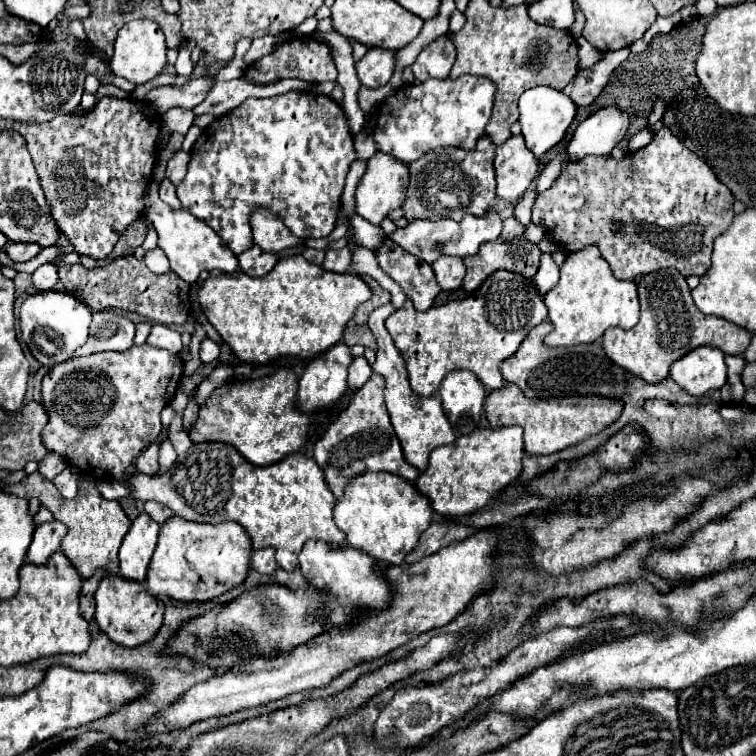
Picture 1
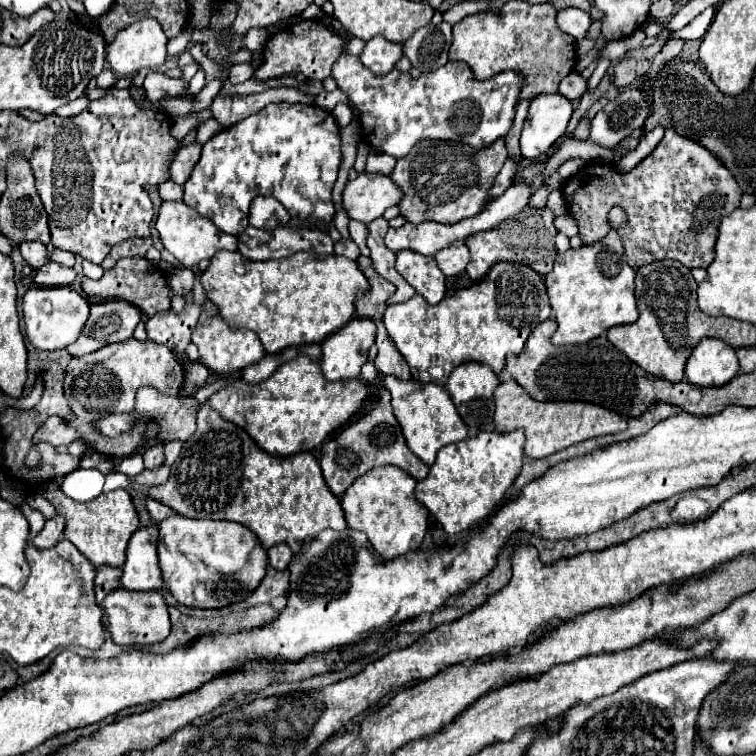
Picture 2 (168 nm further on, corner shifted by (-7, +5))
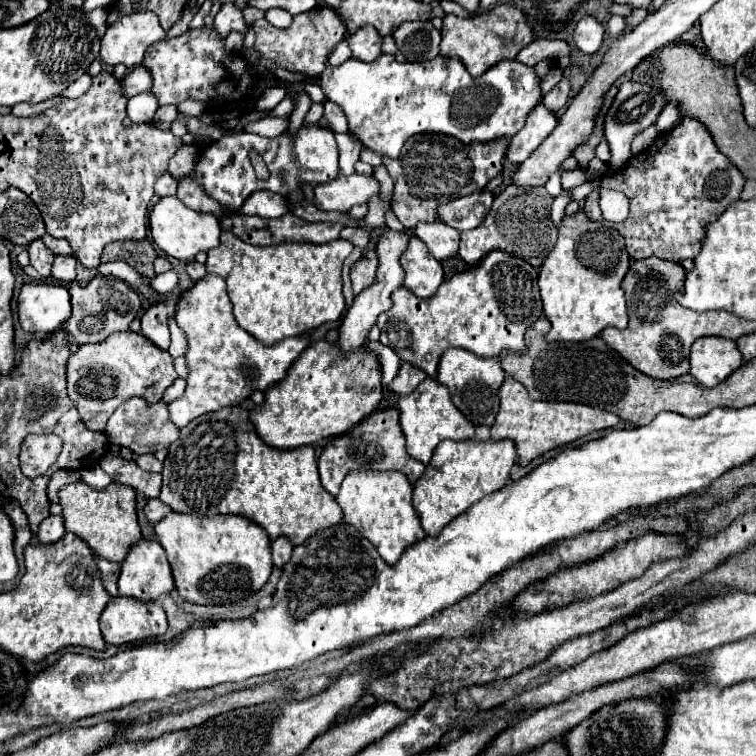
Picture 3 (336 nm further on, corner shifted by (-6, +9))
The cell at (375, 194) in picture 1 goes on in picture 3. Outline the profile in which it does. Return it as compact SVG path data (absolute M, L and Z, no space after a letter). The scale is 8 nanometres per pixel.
M338 175L314 189L314 205L320 211L350 211L350 207L368 203L378 193L378 181L366 175Z

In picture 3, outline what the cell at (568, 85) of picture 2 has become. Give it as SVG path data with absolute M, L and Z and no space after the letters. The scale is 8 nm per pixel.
M562 79L562 81L560 81L548 95L544 95L542 103L544 103L550 111L558 113L558 111L566 105L566 101L568 101L568 93L570 93L570 85L568 85L566 79Z

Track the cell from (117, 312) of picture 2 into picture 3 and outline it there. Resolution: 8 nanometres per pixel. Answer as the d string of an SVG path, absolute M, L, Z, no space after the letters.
M96 275L88 281L86 287L82 287L78 281L72 281L68 291L70 291L72 315L66 323L66 327L78 345L100 343L114 331L126 331L130 321L138 315L138 311L142 307L140 295L128 283L114 279L114 277Z

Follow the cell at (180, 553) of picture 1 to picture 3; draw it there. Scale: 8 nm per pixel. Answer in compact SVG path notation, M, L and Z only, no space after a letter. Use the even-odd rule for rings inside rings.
M168 513L158 525L154 525L156 539L164 547L176 589L184 601L198 603L198 605L226 605L226 603L240 603L260 591L270 573L272 573L272 555L270 555L270 537L268 533L240 515L216 515L216 517L194 517L194 515L178 515ZM222 565L228 565L236 571L222 571Z

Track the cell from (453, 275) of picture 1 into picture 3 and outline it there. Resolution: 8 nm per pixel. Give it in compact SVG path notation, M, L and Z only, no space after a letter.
M418 223L414 227L414 235L428 245L430 253L438 261L448 259L448 257L458 253L460 233L456 229L450 229L448 225L442 225L442 223Z

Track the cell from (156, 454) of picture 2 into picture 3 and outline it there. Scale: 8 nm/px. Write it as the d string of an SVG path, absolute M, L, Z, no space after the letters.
M142 455L142 457L136 457L134 461L144 471L150 471L150 473L160 473L162 471L162 463L154 455Z

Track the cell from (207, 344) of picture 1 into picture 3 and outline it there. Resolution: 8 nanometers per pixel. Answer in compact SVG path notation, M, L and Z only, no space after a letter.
M206 275L204 279L196 281L192 289L182 293L174 319L188 341L186 391L168 405L170 421L174 421L178 429L186 427L192 419L204 413L236 407L254 391L266 391L272 385L278 385L286 377L290 365L310 345L306 335L288 337L276 345L262 345L258 339L254 339L234 321L226 281L222 281L218 275Z

